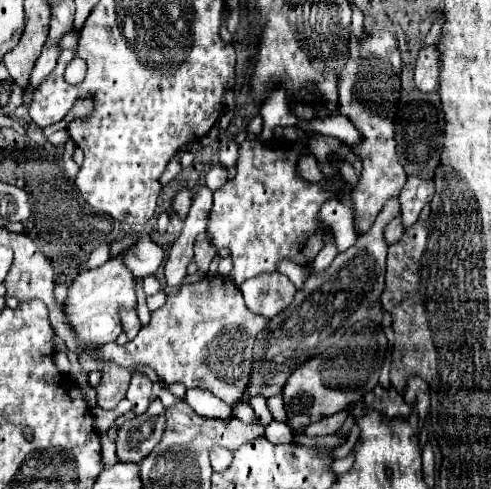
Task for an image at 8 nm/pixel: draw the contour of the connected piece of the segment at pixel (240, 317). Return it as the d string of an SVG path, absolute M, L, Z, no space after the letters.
M220 275L202 277L202 281L186 283L180 287L178 293L168 295L166 303L152 313L150 323L142 327L140 333L130 341L128 355L126 355L126 345L118 345L118 343L102 345L98 355L108 357L110 361L130 371L134 369L136 363L150 365L166 385L182 383L186 387L202 387L230 405L232 401L242 397L242 389L246 387L246 381L250 379L250 353L254 349L254 337L266 325L268 325L268 319L254 317L254 313L246 313L242 293L238 293L238 287L228 277L220 277Z

